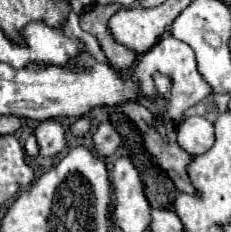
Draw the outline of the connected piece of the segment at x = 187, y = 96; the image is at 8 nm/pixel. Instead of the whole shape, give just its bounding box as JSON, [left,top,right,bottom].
[134,34,212,122]

